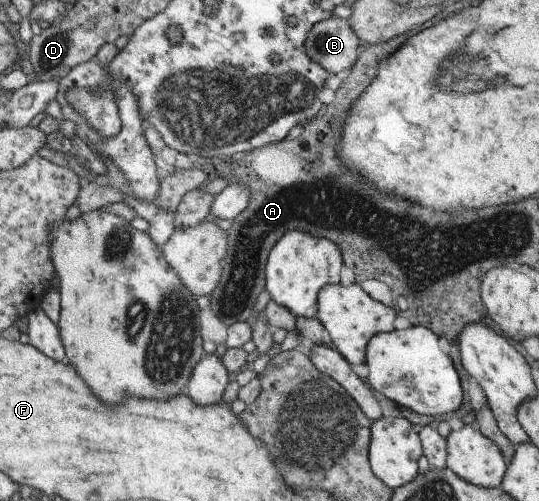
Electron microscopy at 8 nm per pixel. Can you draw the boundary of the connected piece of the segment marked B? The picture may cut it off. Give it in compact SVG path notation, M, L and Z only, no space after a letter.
M333 16L315 24L307 38L306 48L308 54L323 67L326 67L327 71L330 71L333 75L347 69L347 67L353 67L356 62L355 49L357 49L359 42L361 42L361 39L352 28L349 19Z

